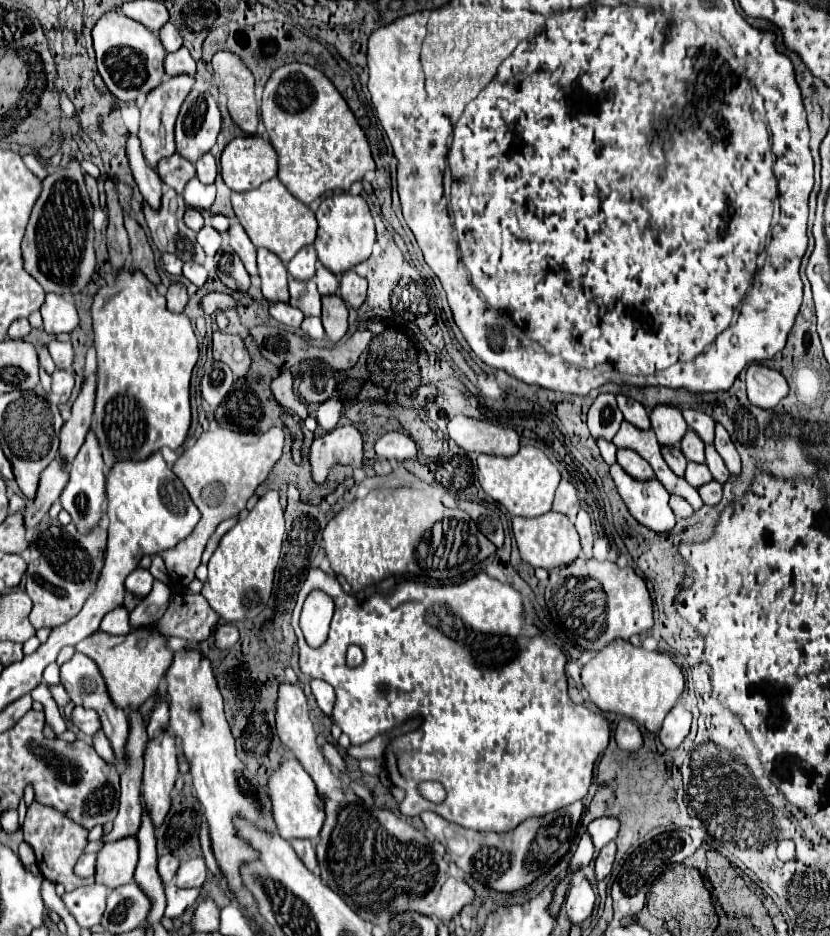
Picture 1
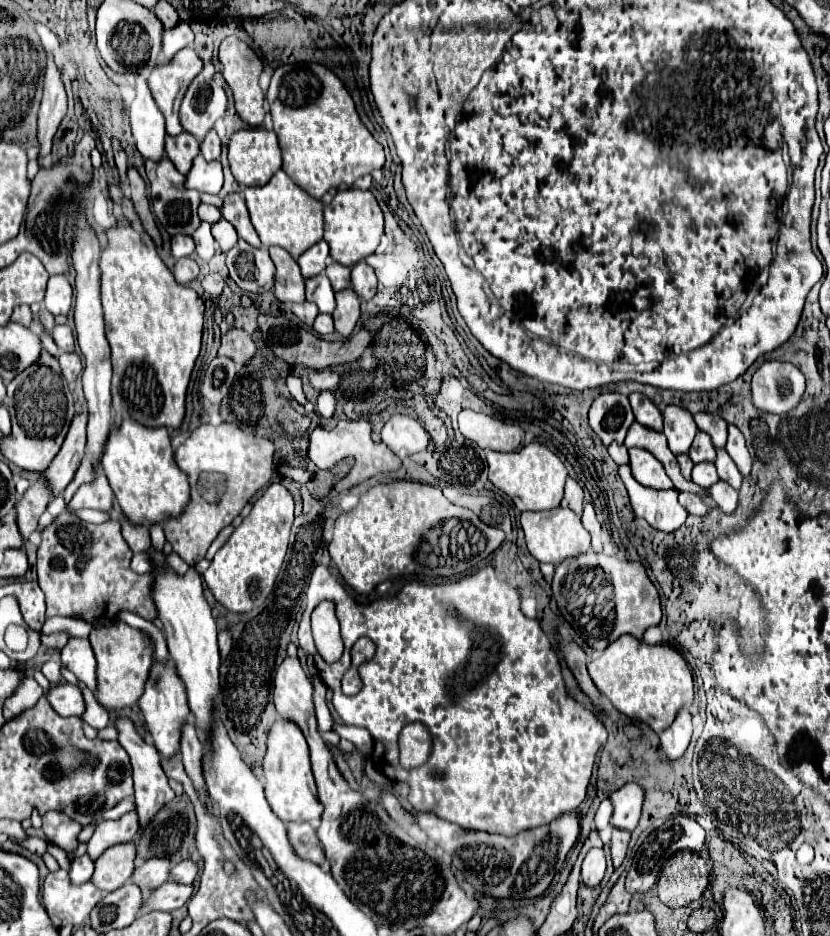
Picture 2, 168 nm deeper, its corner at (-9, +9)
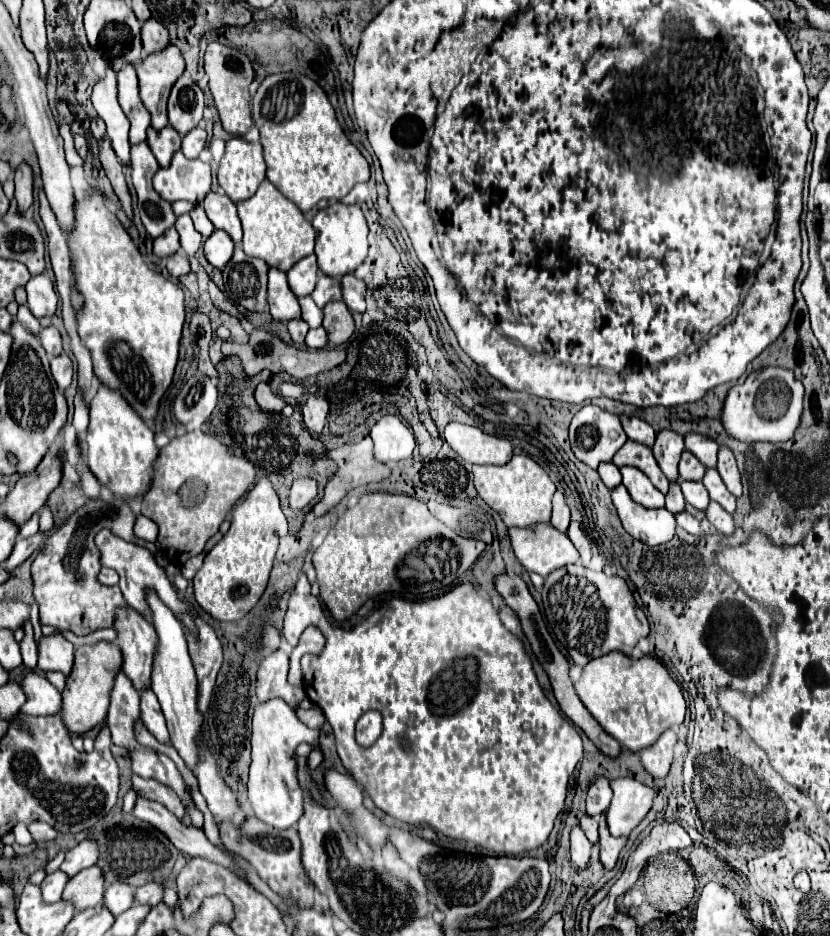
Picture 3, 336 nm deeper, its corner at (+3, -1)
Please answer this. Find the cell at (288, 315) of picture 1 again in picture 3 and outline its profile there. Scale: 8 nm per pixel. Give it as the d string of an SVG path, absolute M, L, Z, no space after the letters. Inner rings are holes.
M294 318L294 320L288 320L288 330L290 330L290 336L296 344L304 344L304 338L306 338L306 332L308 332L308 324L302 320L302 318Z

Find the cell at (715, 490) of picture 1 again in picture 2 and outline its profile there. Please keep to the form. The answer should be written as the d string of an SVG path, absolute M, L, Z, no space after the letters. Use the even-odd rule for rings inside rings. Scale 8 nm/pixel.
M716 482L710 488L710 496L720 506L720 510L726 512L726 514L732 514L738 506L738 492L732 490L732 486L728 486L726 482Z

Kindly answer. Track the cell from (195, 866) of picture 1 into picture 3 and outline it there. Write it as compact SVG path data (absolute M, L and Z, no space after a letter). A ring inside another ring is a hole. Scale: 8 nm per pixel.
M150 882L150 884L136 888L136 902L140 902L140 904L156 906L162 902L162 898L164 898L164 886L158 882Z

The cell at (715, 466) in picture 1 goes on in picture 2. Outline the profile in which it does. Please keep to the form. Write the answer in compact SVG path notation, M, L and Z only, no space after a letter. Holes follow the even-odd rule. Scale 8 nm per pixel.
M720 448L720 450L716 450L718 452L718 458L716 458L716 468L718 468L718 476L720 476L720 480L724 480L724 482L728 482L732 488L736 488L736 490L740 490L740 486L742 486L742 474L740 474L740 470L736 470L736 464L732 462L732 458L728 456L728 452L724 450L724 448Z

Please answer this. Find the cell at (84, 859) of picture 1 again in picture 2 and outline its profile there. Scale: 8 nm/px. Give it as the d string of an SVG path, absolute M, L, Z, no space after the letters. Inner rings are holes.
M88 854L76 858L76 860L70 864L70 870L68 870L70 882L72 882L72 884L84 884L84 882L88 882L90 876L92 876L92 870L94 870L94 860L88 858Z

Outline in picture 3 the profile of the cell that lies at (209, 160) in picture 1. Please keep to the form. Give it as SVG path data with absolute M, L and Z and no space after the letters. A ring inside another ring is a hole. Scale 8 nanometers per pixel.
M194 128L190 134L182 138L182 154L188 158L198 158L204 146L206 146L206 130L202 128Z

